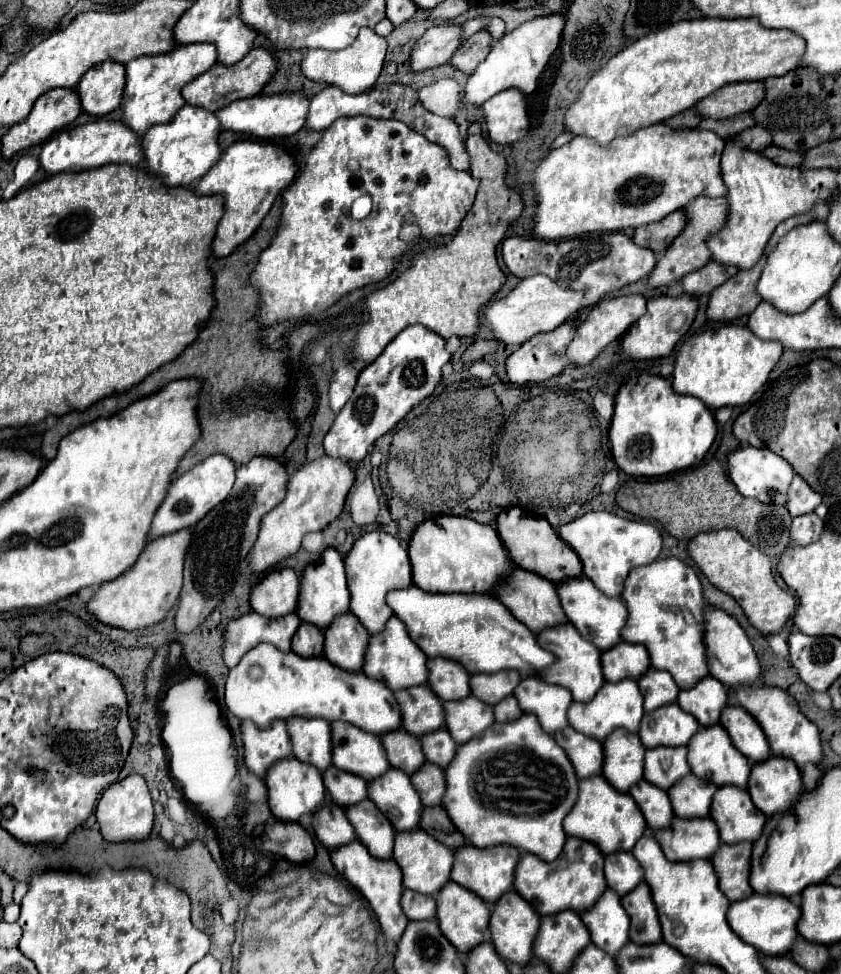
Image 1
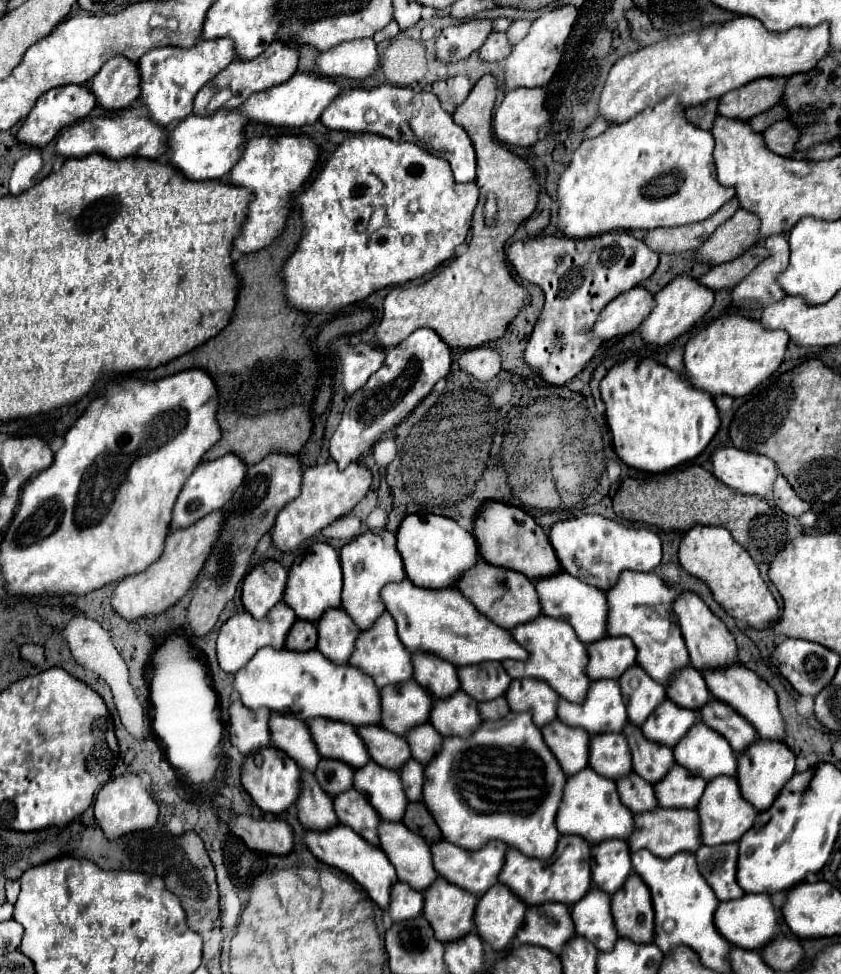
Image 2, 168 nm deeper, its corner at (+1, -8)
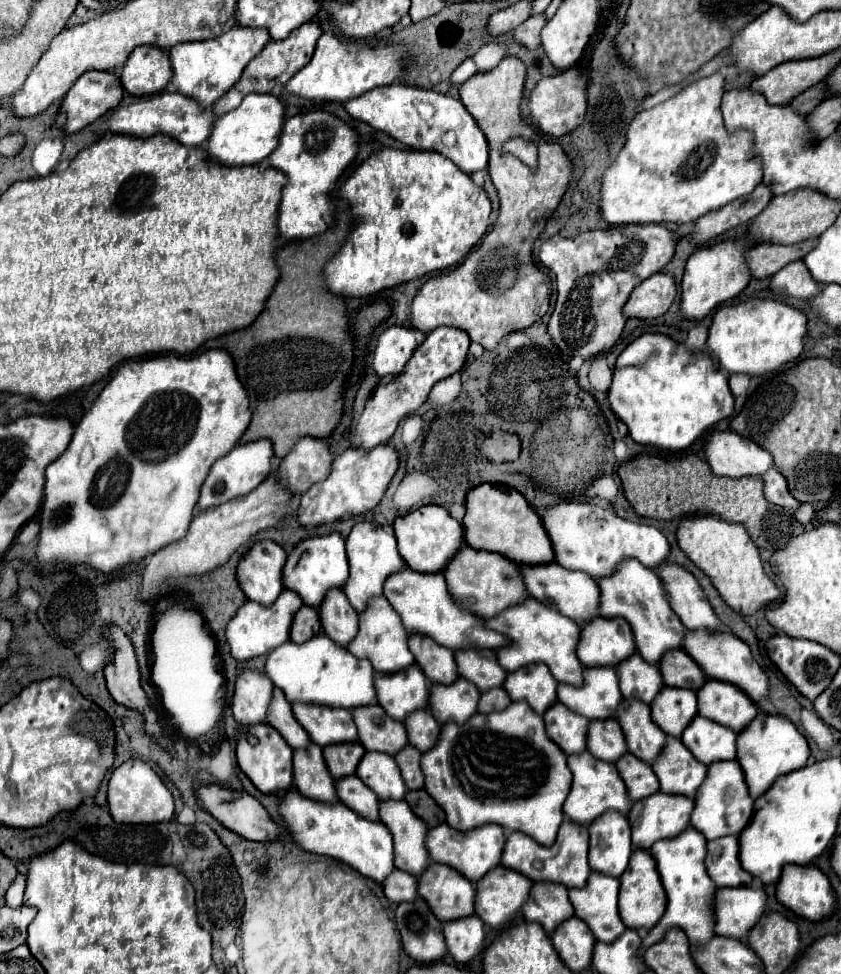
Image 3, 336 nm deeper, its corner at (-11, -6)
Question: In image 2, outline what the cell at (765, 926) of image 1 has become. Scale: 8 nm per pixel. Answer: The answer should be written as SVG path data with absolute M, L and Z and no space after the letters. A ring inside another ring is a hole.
M745 894L743 898L739 898L739 902L721 902L719 910L715 912L715 926L719 926L721 934L733 946L745 950L763 950L781 932L779 914L767 894Z

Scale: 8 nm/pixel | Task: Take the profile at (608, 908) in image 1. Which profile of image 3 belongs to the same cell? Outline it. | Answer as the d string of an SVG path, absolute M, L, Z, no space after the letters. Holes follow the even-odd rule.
M591 872L583 888L569 888L569 900L575 908L575 916L587 922L589 930L599 942L611 942L625 932L617 910L619 880Z

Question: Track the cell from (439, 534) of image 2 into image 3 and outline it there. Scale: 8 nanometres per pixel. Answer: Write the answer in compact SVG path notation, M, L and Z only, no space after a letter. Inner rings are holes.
M437 504L421 506L421 508L409 512L407 516L395 518L393 530L395 530L399 554L403 556L407 566L417 572L429 572L429 574L441 572L445 568L447 560L451 560L451 556L455 556L455 552L461 546L465 546L461 524L457 520L453 520L449 516L449 512Z

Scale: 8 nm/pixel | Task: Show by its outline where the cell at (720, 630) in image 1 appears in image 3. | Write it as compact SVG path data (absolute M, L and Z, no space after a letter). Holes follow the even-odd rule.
M671 562L659 564L657 572L665 588L667 602L671 604L671 610L677 612L677 616L683 620L683 624L689 630L697 630L697 628L723 630L705 592L699 588L691 572Z

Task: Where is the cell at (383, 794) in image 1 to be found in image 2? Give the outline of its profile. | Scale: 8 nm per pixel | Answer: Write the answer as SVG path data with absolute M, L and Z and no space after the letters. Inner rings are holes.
M371 762L367 770L355 770L355 790L361 792L385 822L401 822L407 810L407 796L399 772Z

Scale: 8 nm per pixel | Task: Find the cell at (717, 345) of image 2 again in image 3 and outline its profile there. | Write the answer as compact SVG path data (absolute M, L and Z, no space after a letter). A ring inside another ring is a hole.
M753 298L735 306L721 306L713 314L707 352L729 374L761 376L779 370L799 358L807 334L807 316L803 310L771 298Z

